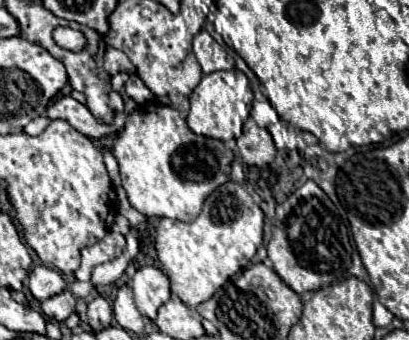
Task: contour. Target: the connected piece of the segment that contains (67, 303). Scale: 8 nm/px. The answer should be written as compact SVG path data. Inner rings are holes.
M64 289L60 295L54 295L54 297L40 301L40 307L46 313L46 317L52 321L58 321L58 323L68 319L68 315L76 309L74 305L76 305L76 299L70 293L70 289Z

